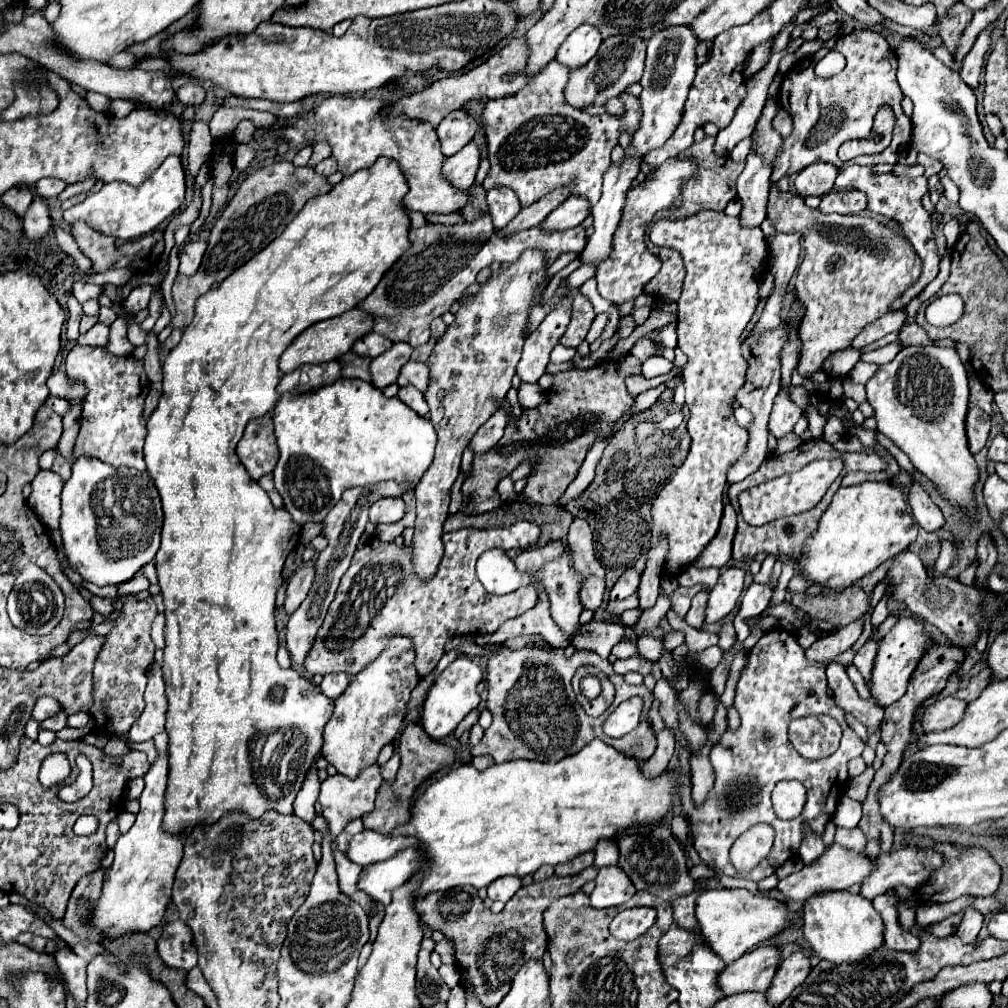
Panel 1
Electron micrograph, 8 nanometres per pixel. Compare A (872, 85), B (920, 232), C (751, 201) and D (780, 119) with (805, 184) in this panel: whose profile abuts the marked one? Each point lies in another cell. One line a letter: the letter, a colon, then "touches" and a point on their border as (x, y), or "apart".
A: touches (820, 161)
B: touches (835, 178)
C: apart
D: apart

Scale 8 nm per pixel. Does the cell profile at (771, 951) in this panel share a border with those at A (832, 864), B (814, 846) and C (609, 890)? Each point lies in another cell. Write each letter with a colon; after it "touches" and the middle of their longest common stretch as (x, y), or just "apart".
A: apart
B: apart
C: apart

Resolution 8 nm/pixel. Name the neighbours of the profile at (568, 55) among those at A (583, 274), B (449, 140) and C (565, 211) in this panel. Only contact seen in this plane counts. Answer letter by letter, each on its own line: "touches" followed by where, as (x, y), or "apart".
A: apart
B: apart
C: apart

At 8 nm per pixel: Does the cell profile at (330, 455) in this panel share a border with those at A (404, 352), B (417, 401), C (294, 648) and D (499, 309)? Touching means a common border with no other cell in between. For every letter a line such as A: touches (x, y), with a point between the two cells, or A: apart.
A: touches (375, 386)
B: touches (411, 408)
C: touches (360, 486)
D: touches (433, 452)

